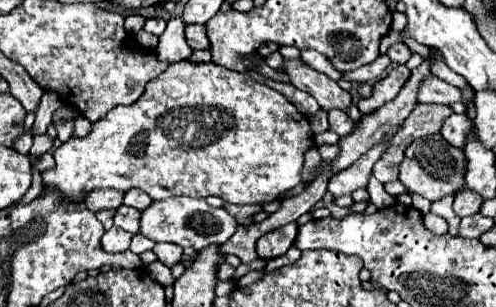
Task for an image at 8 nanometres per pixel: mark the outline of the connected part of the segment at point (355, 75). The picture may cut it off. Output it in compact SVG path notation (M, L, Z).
M381 55L377 61L373 61L371 65L365 65L365 67L359 67L357 71L351 71L351 73L345 73L343 77L351 83L365 83L365 81L373 81L373 79L379 79L381 75L385 75L387 67L391 65L391 59L387 55Z

